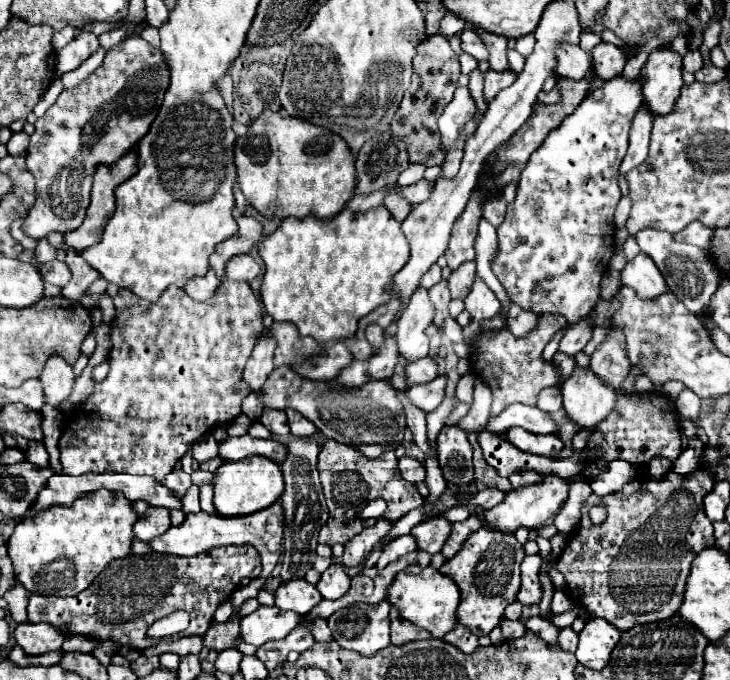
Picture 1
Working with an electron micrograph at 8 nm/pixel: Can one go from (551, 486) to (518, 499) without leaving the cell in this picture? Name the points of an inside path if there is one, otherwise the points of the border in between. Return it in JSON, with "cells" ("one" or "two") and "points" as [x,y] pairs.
{"cells":"one","points":[[534,488]]}

